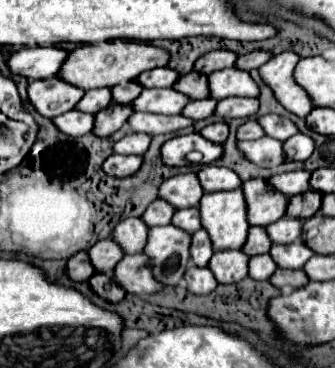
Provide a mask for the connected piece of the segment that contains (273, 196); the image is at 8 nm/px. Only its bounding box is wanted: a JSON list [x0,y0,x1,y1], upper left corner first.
[242,179,288,227]

